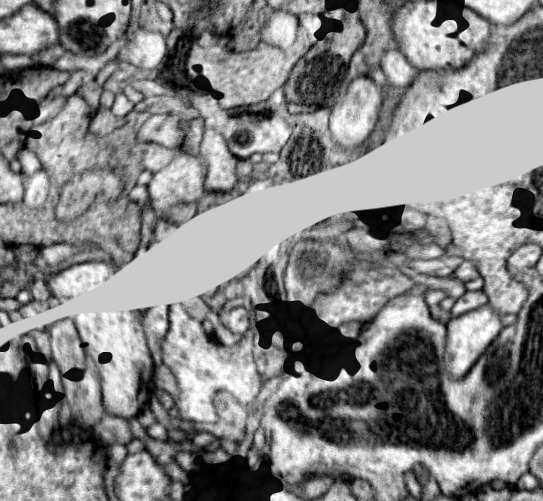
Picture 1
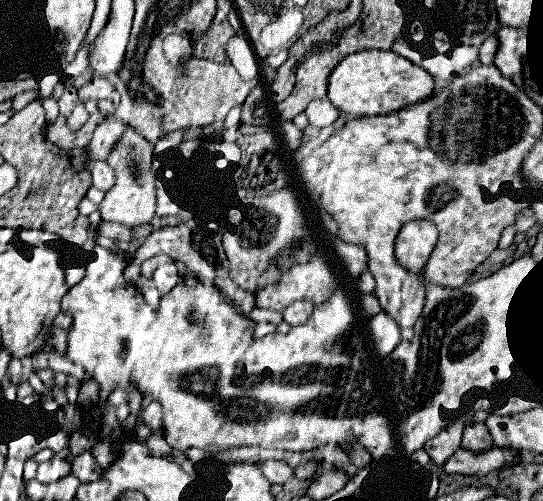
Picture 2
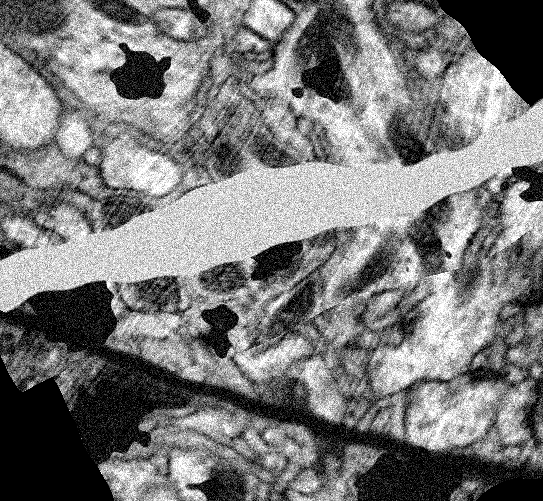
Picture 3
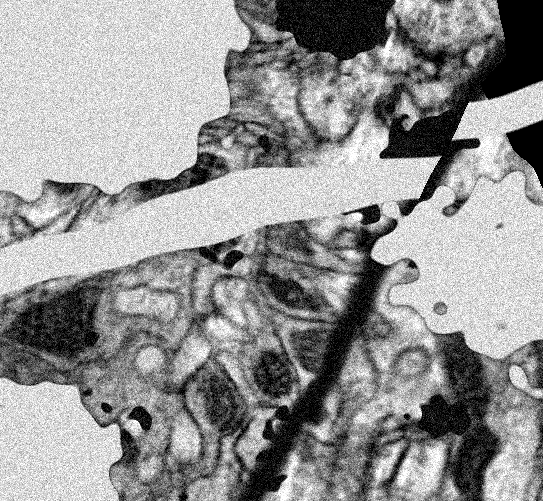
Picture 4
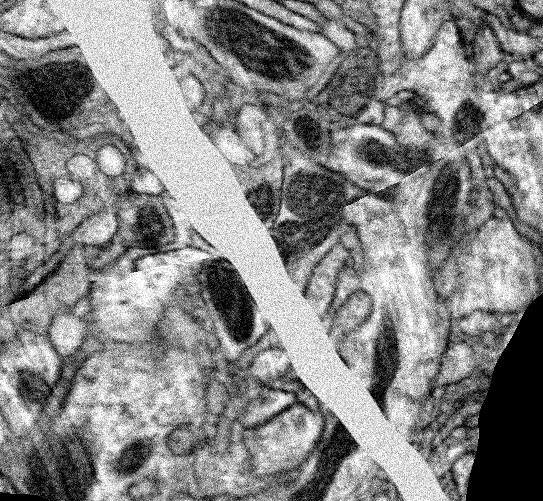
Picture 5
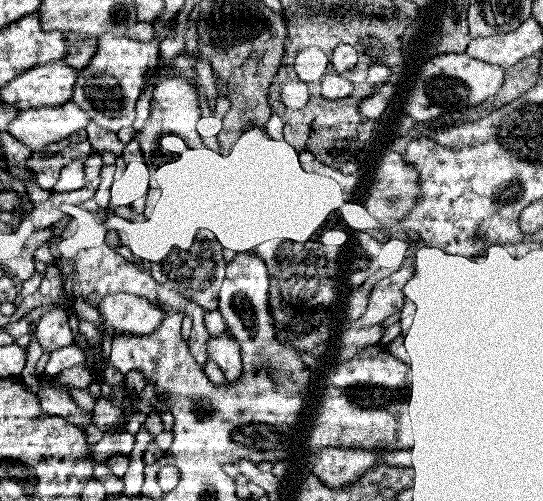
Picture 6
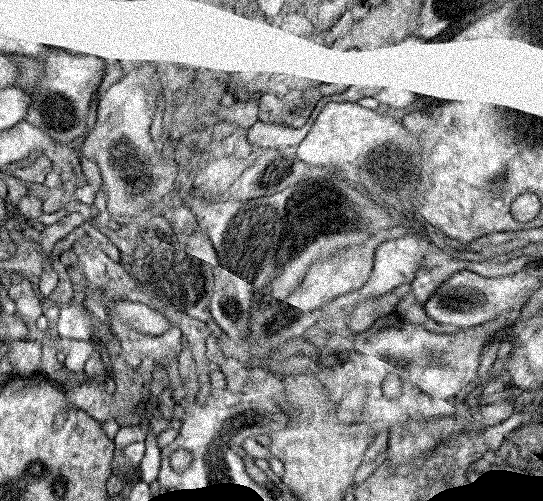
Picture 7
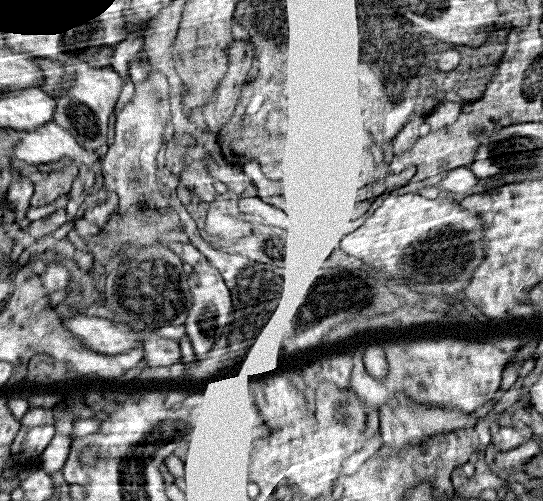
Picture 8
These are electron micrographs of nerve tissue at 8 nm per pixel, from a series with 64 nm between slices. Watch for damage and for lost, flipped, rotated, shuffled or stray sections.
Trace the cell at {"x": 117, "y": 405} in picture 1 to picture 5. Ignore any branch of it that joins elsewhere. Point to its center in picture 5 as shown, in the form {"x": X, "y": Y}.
{"x": 422, "y": 18}

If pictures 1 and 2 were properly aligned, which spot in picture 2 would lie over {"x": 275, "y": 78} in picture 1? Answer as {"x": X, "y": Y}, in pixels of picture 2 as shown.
{"x": 229, "y": 99}

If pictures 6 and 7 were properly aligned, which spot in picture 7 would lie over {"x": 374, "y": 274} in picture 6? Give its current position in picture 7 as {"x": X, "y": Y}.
{"x": 375, "y": 238}

